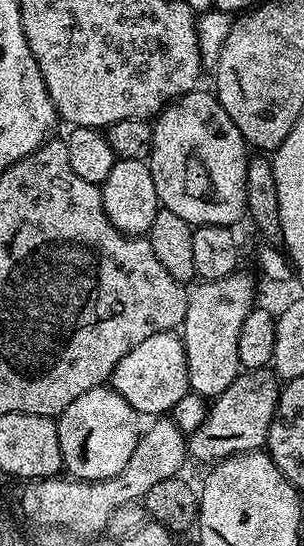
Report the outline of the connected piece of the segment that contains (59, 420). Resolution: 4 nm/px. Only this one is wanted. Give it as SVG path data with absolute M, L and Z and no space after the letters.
M101 387L78 395L78 399L55 418L64 469L81 481L105 481L118 475L118 471L130 463L130 455L134 455L134 447L140 441L136 415L136 409L114 388Z

